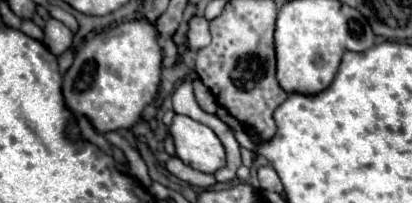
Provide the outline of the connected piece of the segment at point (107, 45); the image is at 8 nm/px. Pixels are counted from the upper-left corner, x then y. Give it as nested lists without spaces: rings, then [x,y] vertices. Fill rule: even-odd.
[[[144,17],[136,21],[122,23],[108,31],[108,35],[96,35],[88,39],[74,55],[74,63],[64,73],[64,103],[74,115],[86,117],[98,133],[130,129],[138,123],[142,111],[152,103],[158,83],[160,83],[160,69],[162,69],[162,51],[158,45],[158,33],[152,23]]]

